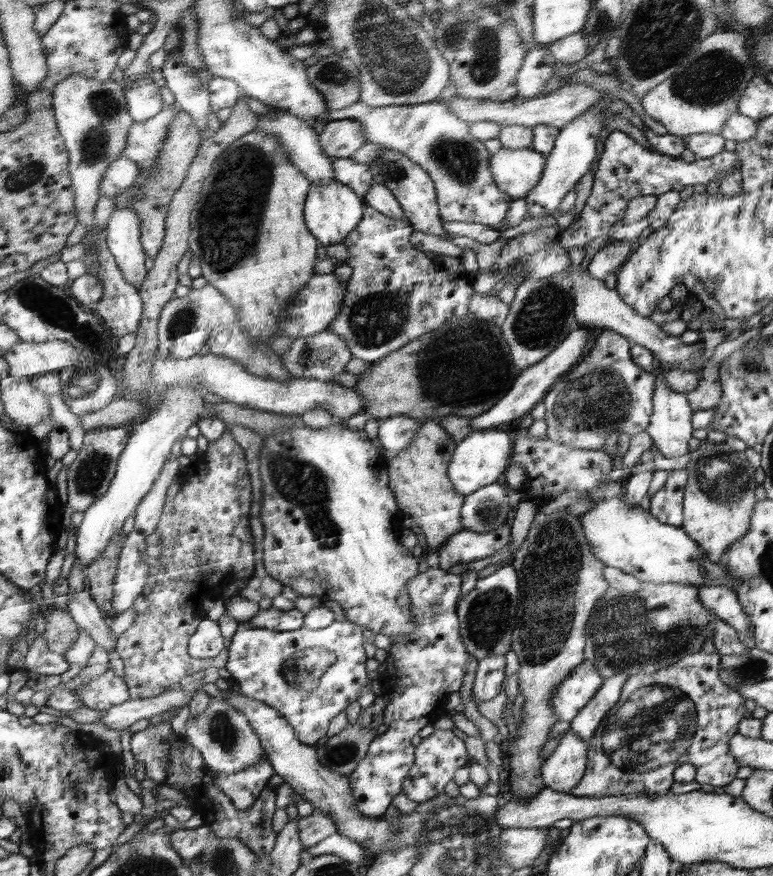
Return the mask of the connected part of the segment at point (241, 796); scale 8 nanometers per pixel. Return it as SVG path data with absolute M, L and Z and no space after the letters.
M264 752L257 762L241 772L218 774L217 786L231 799L238 811L246 811L266 791L269 780L274 775L274 768Z

